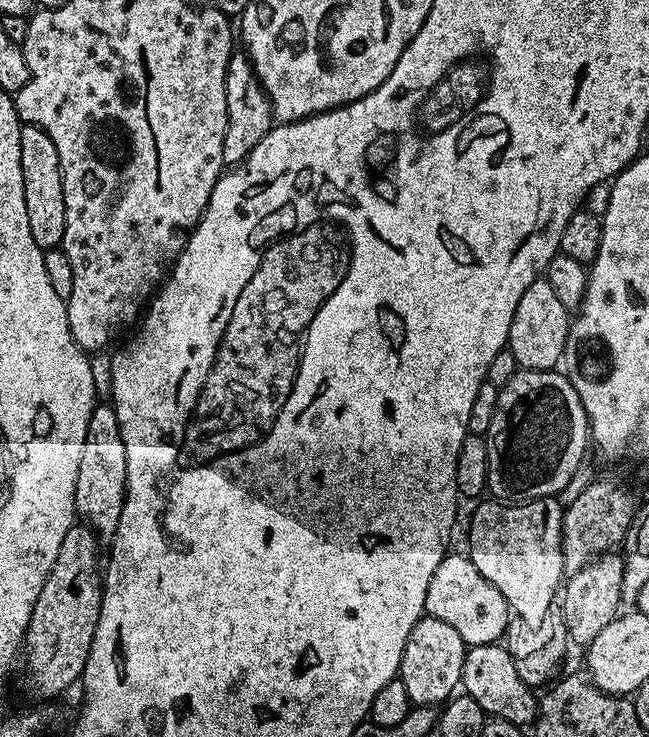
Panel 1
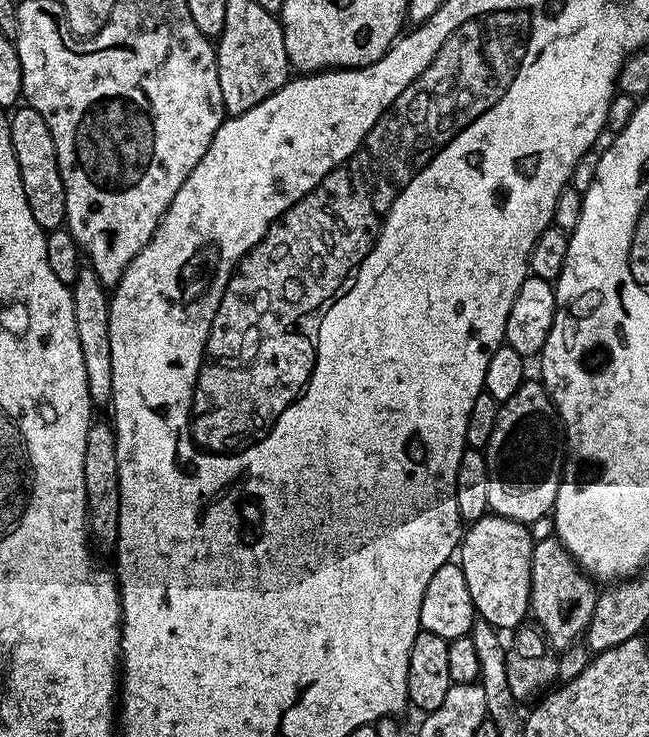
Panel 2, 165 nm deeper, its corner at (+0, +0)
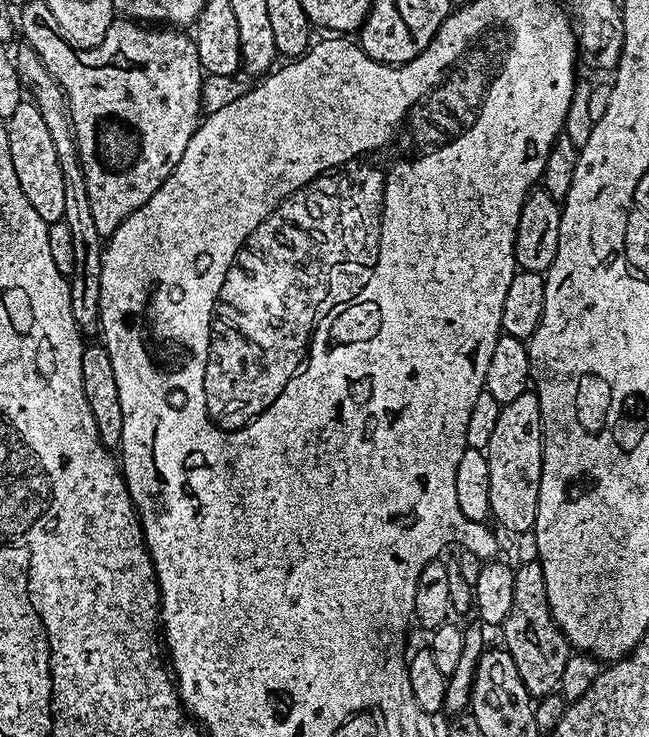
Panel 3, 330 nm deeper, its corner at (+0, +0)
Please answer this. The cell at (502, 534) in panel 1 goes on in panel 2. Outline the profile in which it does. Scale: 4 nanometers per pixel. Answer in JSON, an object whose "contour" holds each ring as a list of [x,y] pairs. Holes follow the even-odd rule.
{"contour":[[[493,512],[471,523],[461,537],[458,563],[466,577],[466,586],[469,587],[477,615],[499,631],[517,629],[531,611],[529,596],[532,552],[533,541],[529,527]]]}

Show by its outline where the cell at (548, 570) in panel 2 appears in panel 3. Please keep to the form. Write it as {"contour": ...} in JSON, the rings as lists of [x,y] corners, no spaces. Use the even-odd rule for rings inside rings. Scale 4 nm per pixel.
{"contour":[[[539,560],[526,561],[515,569],[513,578],[513,601],[510,612],[502,625],[504,631],[503,647],[513,658],[519,677],[533,698],[548,696],[559,689],[562,670],[570,655],[568,639],[552,617],[546,598],[546,578],[542,574]]]}

